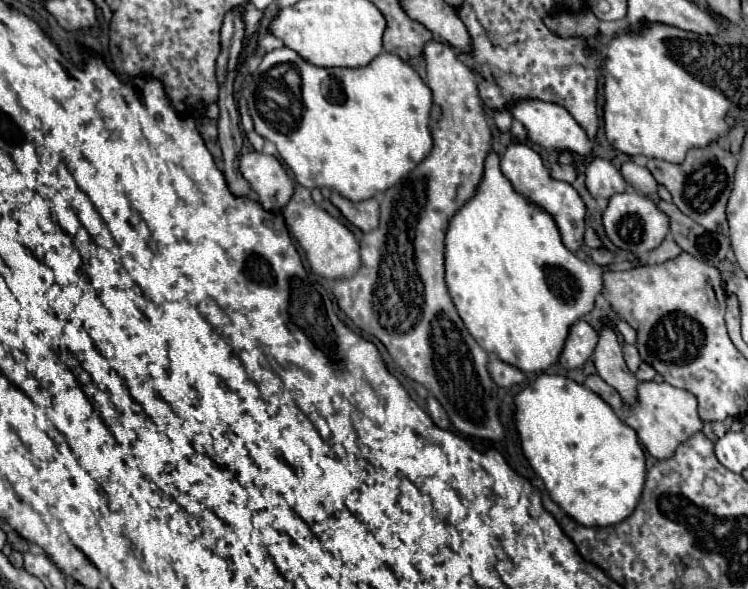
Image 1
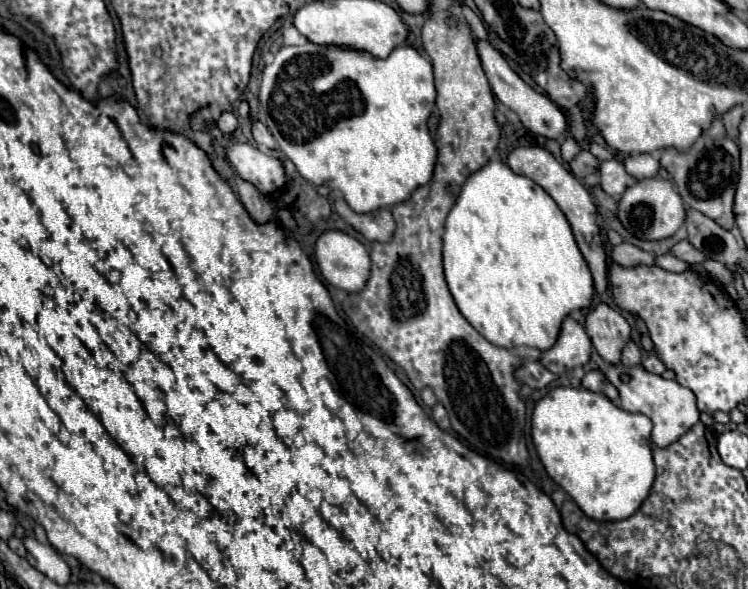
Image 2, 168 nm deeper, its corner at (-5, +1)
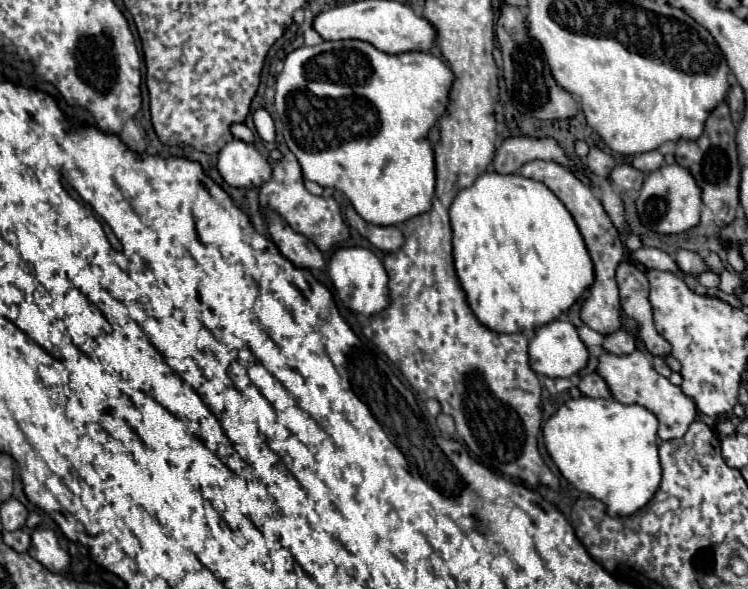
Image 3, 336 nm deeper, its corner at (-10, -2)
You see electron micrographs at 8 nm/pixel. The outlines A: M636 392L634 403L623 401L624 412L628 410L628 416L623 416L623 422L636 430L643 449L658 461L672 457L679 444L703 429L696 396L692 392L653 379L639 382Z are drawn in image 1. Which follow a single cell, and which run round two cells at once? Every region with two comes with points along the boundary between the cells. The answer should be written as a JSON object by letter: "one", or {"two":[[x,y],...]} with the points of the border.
{"A":"one"}

